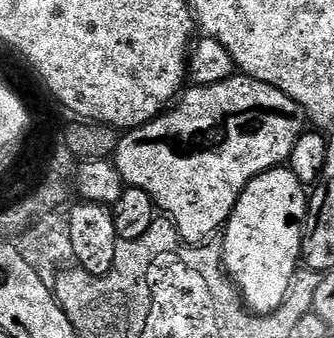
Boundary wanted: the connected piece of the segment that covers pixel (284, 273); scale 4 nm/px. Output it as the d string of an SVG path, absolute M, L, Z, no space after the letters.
M288 165L274 166L255 176L239 196L233 214L223 227L225 234L225 252L223 265L232 283L240 291L244 303L252 313L269 315L283 305L292 282L297 277L301 261L301 245L305 235L305 217L309 211L307 188L291 172Z

